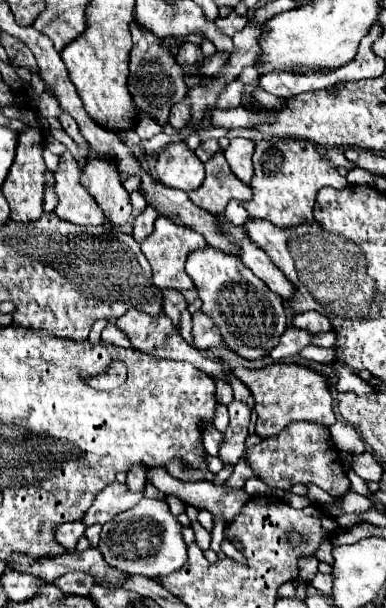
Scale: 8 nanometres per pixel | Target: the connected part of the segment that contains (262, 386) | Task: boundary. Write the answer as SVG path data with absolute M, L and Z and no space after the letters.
M272 363L262 369L236 367L232 373L250 389L254 397L254 411L258 413L256 435L260 435L262 439L278 435L292 421L310 421L322 425L332 425L336 421L328 383L312 369L306 369L302 365Z

